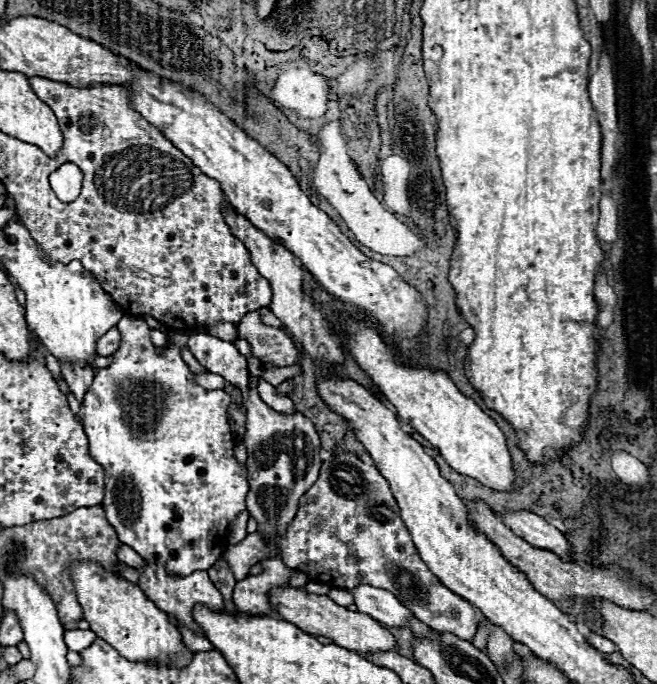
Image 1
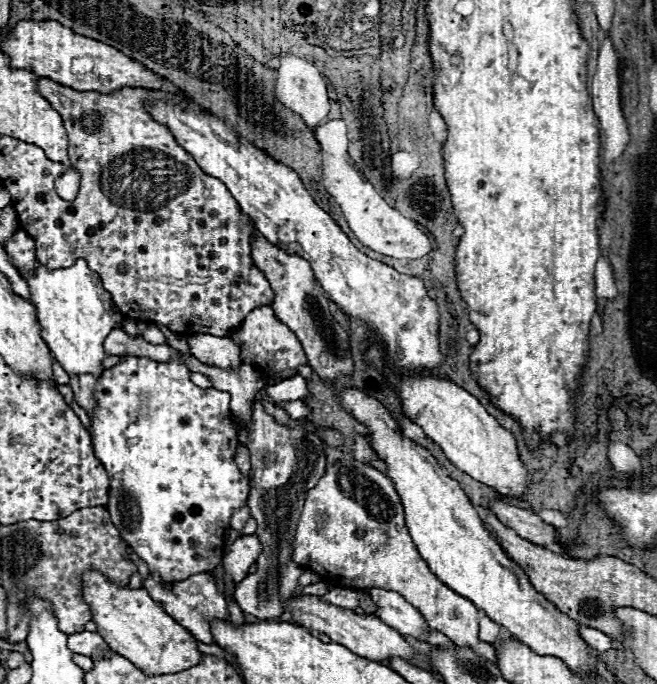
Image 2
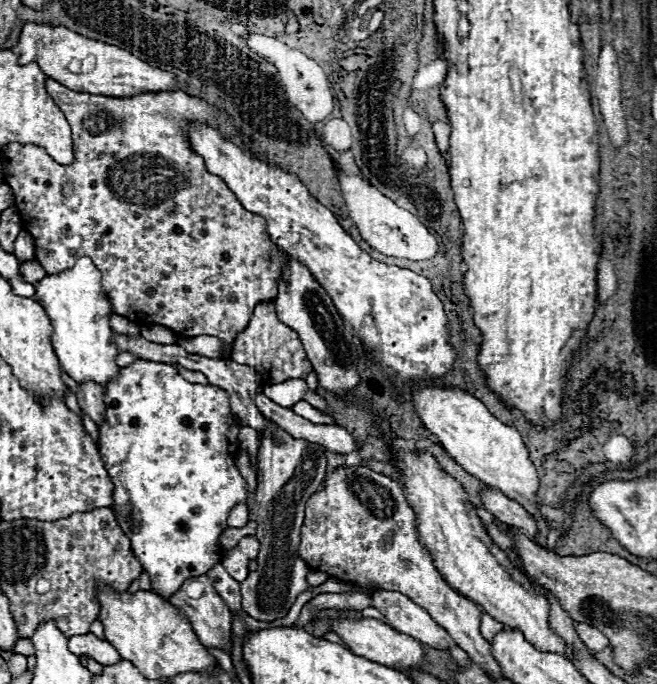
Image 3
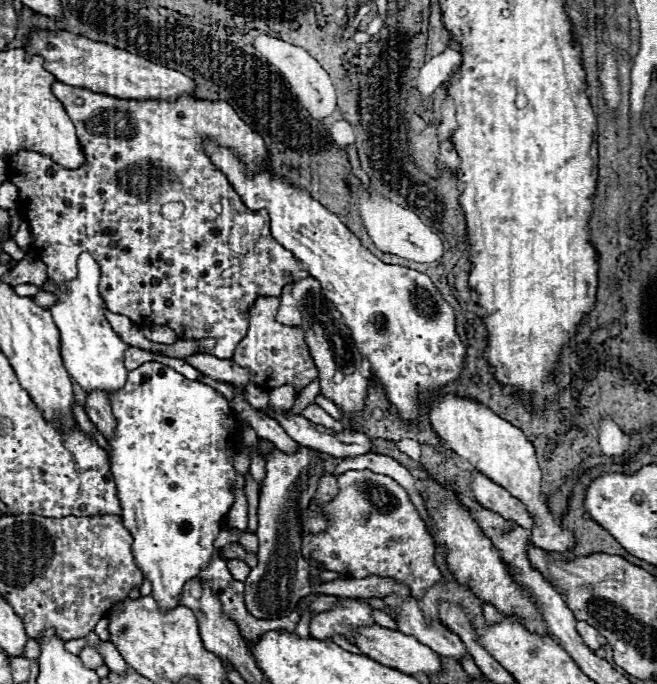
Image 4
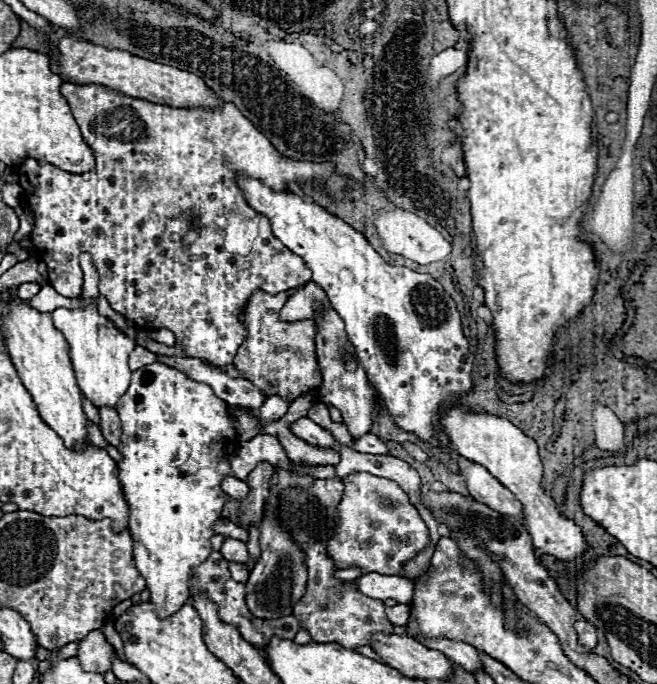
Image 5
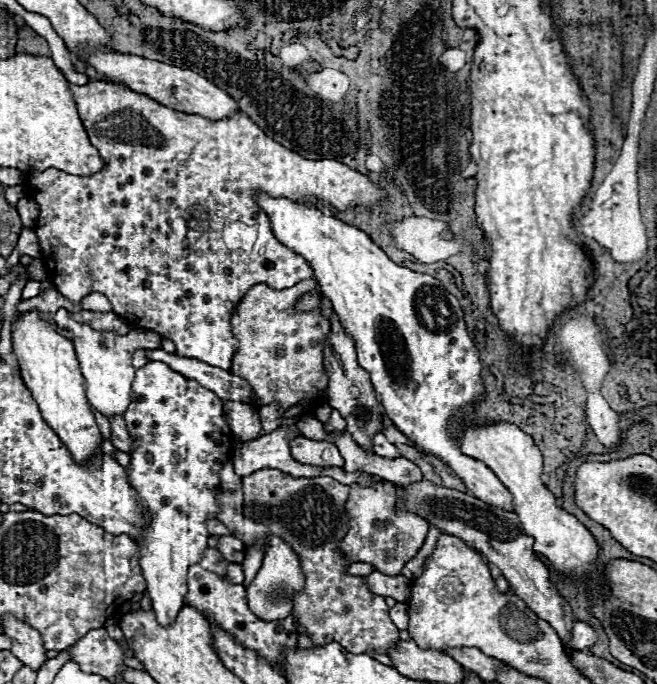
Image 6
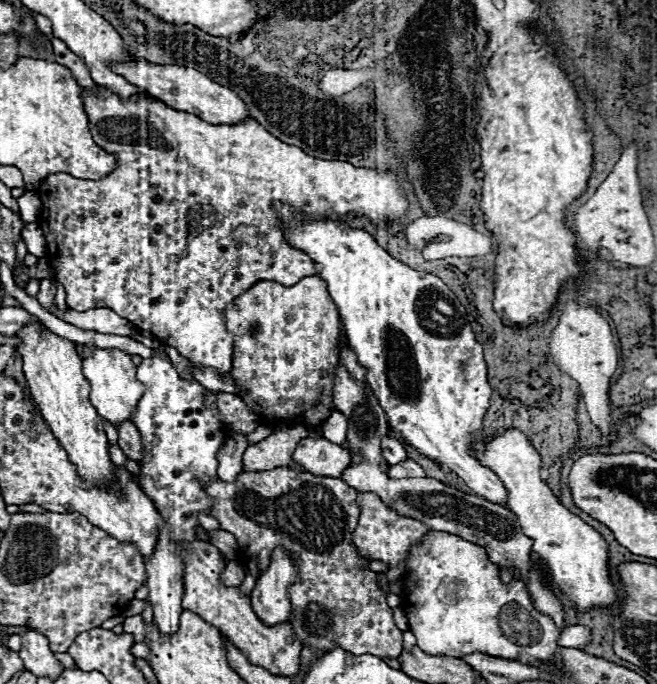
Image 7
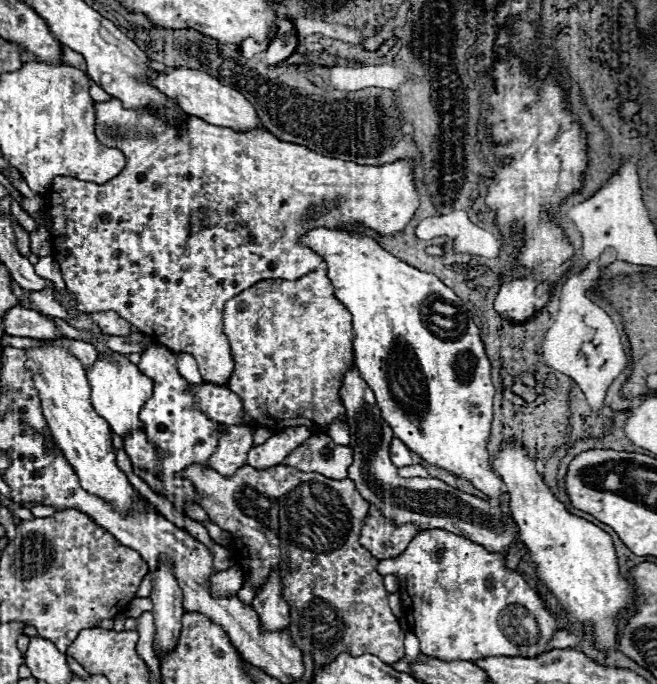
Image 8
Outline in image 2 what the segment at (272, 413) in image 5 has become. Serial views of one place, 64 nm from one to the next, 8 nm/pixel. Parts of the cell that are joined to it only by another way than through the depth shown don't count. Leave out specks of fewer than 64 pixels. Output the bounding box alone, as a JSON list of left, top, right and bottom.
[268,376,308,402]

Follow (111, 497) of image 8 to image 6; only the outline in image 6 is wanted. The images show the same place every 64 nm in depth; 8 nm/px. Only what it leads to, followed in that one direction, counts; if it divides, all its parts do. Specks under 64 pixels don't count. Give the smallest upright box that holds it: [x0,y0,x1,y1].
[12,312,100,462]

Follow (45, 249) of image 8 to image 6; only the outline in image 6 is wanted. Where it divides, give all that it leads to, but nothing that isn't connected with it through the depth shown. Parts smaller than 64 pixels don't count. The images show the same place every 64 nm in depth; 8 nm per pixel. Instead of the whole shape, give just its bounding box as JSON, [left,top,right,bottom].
[8,228,40,266]

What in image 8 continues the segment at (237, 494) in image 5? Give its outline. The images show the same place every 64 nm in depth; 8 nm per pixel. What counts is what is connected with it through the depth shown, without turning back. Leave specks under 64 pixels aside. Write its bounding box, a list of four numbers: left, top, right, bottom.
[210,426,252,476]

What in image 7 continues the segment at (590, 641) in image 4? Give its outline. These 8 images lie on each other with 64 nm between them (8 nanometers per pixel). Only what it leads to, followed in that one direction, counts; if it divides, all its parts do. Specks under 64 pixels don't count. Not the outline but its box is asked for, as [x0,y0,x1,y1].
[560,624,592,648]

